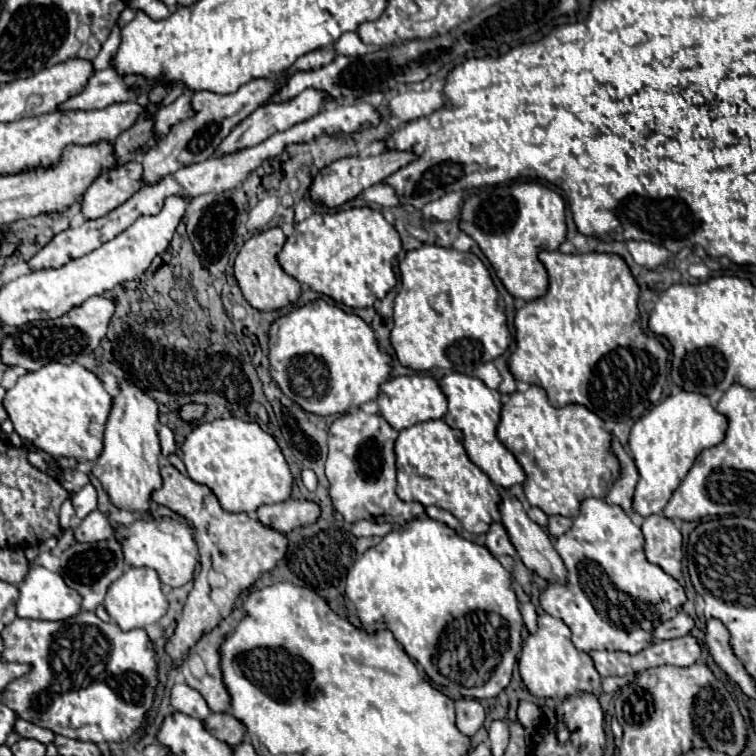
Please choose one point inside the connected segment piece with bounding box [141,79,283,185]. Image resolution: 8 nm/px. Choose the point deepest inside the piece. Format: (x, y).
(193, 140)

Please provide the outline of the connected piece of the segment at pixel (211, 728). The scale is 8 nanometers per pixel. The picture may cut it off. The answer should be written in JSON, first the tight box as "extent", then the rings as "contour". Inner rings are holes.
{"extent":[205,713,245,747],"contour":[[[211,713],[205,719],[205,727],[213,737],[217,737],[223,743],[227,743],[229,747],[237,747],[245,737],[243,723],[237,721],[229,713]]]}

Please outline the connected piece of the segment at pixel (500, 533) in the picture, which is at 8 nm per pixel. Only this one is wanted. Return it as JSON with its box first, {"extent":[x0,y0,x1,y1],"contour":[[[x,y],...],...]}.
{"extent":[485,523,515,557],"contour":[[[493,523],[487,531],[487,541],[485,541],[485,547],[491,551],[493,557],[501,557],[501,555],[515,555],[515,547],[511,545],[509,537],[507,537],[507,531],[501,523]]]}

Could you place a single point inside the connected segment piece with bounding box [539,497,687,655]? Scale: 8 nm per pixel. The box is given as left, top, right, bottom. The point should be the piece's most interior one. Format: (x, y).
(614, 598)

